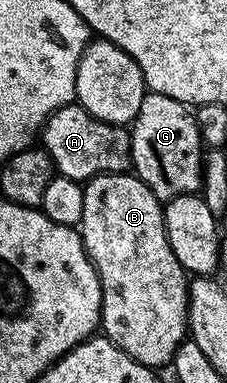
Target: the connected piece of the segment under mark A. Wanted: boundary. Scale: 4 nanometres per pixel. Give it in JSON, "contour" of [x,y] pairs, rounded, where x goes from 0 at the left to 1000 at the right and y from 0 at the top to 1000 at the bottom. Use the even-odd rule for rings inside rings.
{"contour":[[[335,266],[247,285],[216,303],[185,329],[176,376],[229,413],[251,457],[348,475],[449,460],[467,449],[568,452],[581,439],[568,342],[542,326],[405,308],[405,298],[388,298],[388,287],[370,287]]]}

